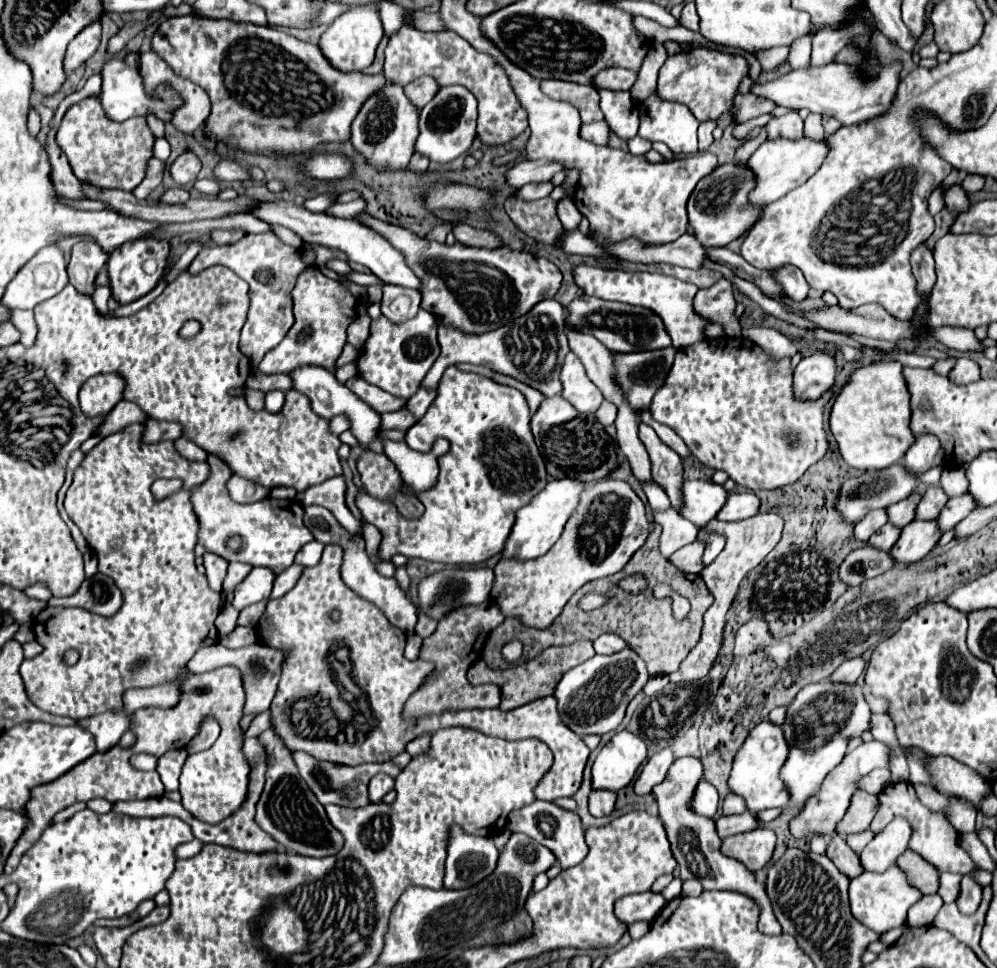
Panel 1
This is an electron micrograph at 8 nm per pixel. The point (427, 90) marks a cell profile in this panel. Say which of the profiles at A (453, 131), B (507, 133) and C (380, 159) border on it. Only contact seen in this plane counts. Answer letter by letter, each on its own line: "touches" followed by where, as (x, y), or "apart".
A: touches (432, 98)
B: touches (422, 76)
C: touches (409, 99)

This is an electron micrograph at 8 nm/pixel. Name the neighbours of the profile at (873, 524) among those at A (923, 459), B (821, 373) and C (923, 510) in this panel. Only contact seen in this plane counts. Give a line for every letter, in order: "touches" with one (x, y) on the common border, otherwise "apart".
A: apart
B: apart
C: apart

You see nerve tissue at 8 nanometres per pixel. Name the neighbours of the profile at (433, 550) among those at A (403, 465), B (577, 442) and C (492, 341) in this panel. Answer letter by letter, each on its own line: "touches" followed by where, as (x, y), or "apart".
A: touches (437, 461)
B: touches (538, 448)
C: touches (443, 373)

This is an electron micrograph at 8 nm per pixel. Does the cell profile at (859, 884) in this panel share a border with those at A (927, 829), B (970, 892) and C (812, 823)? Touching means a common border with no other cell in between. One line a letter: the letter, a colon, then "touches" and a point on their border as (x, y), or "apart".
A: apart
B: apart
C: apart

